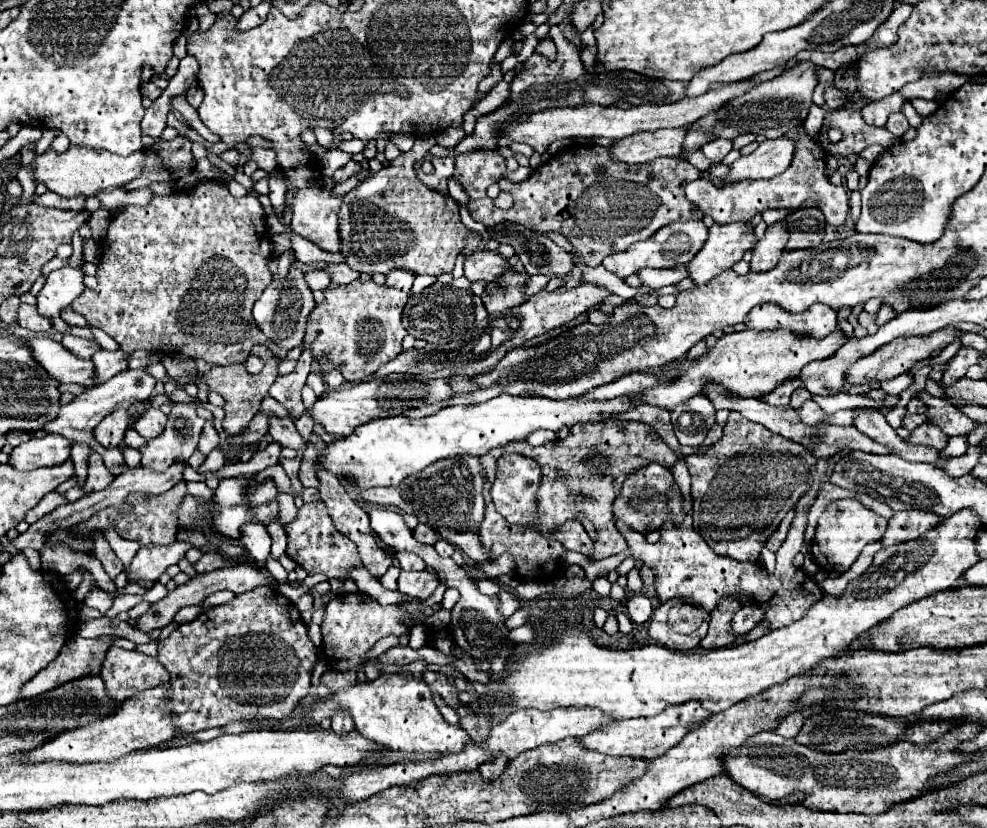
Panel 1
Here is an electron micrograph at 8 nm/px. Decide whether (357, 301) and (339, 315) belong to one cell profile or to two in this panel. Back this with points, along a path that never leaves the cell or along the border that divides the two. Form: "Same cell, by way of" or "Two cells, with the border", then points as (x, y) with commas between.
Same cell, by way of (342, 302)

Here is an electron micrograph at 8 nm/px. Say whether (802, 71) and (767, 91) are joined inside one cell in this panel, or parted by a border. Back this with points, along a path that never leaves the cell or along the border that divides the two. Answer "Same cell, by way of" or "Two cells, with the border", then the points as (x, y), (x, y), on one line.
Same cell, by way of (785, 83)

